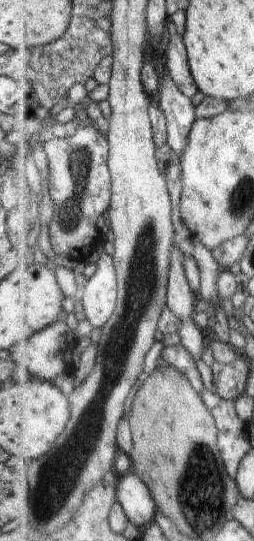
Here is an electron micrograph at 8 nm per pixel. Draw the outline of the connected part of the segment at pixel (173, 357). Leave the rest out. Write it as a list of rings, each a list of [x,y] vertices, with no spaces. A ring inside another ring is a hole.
[[[181,343],[166,347],[158,364],[163,366],[174,366],[182,370],[191,379],[191,382],[194,383],[199,392],[207,388],[197,359],[191,354],[191,351]]]

